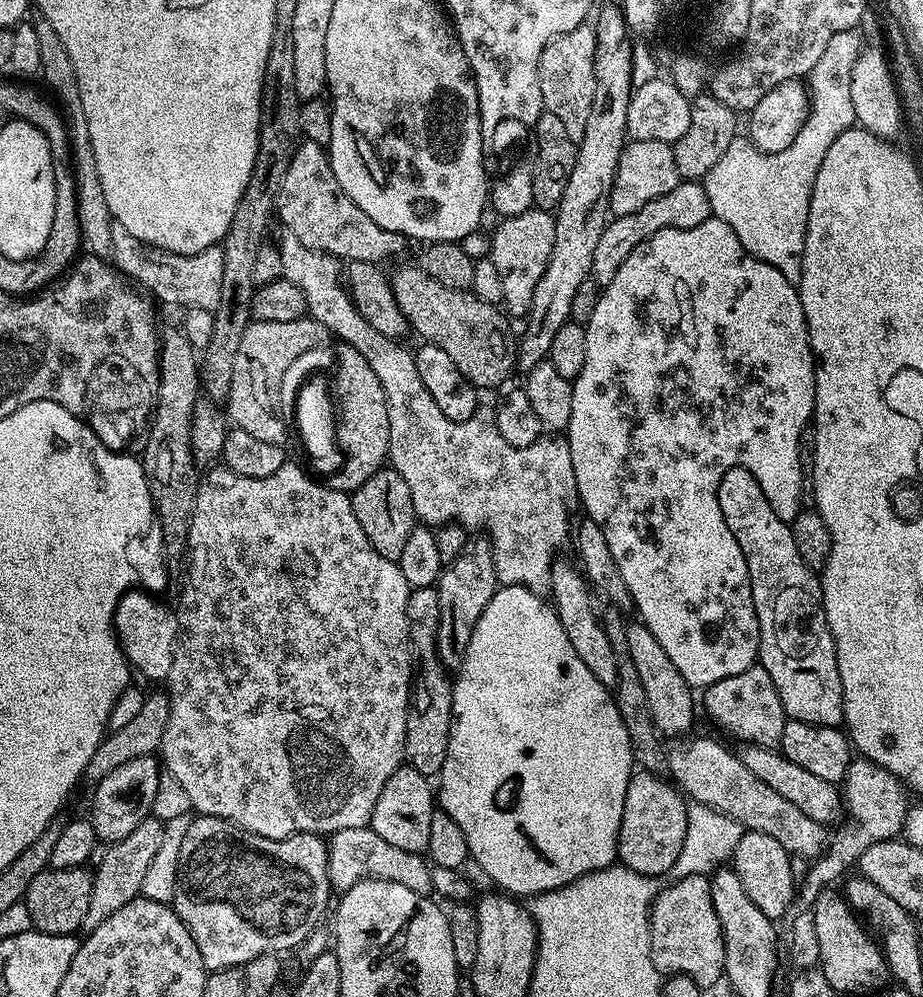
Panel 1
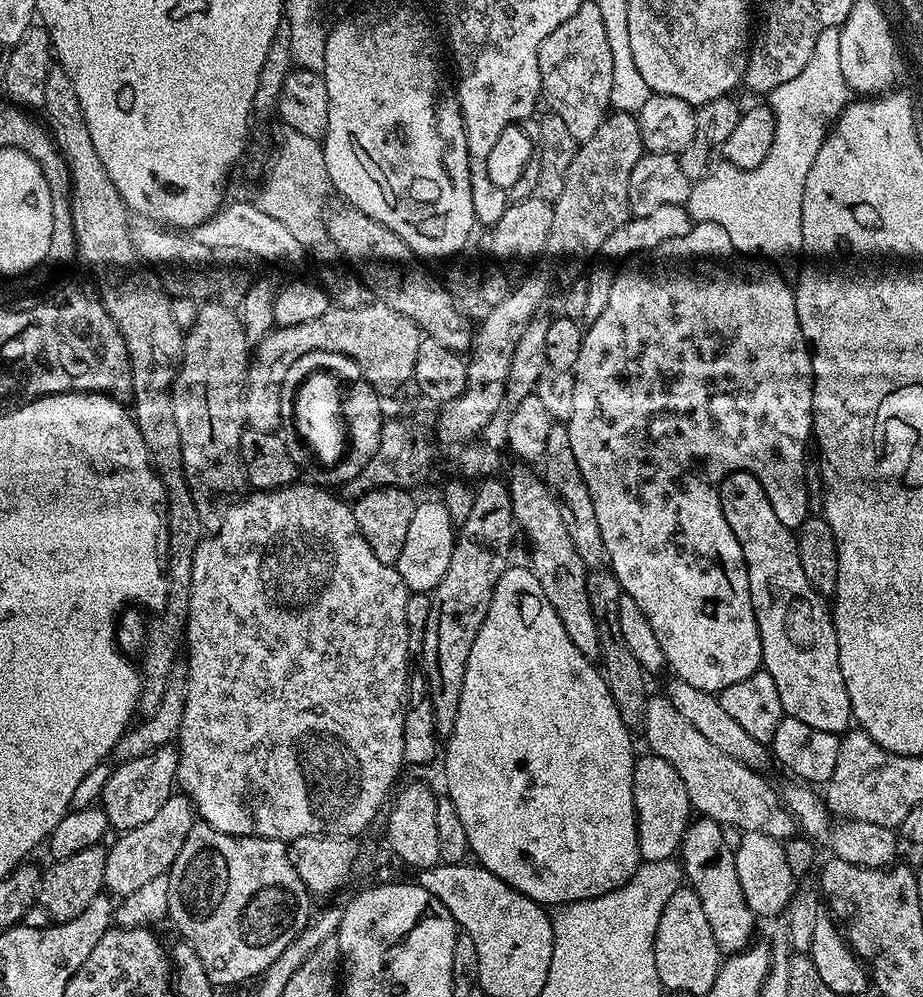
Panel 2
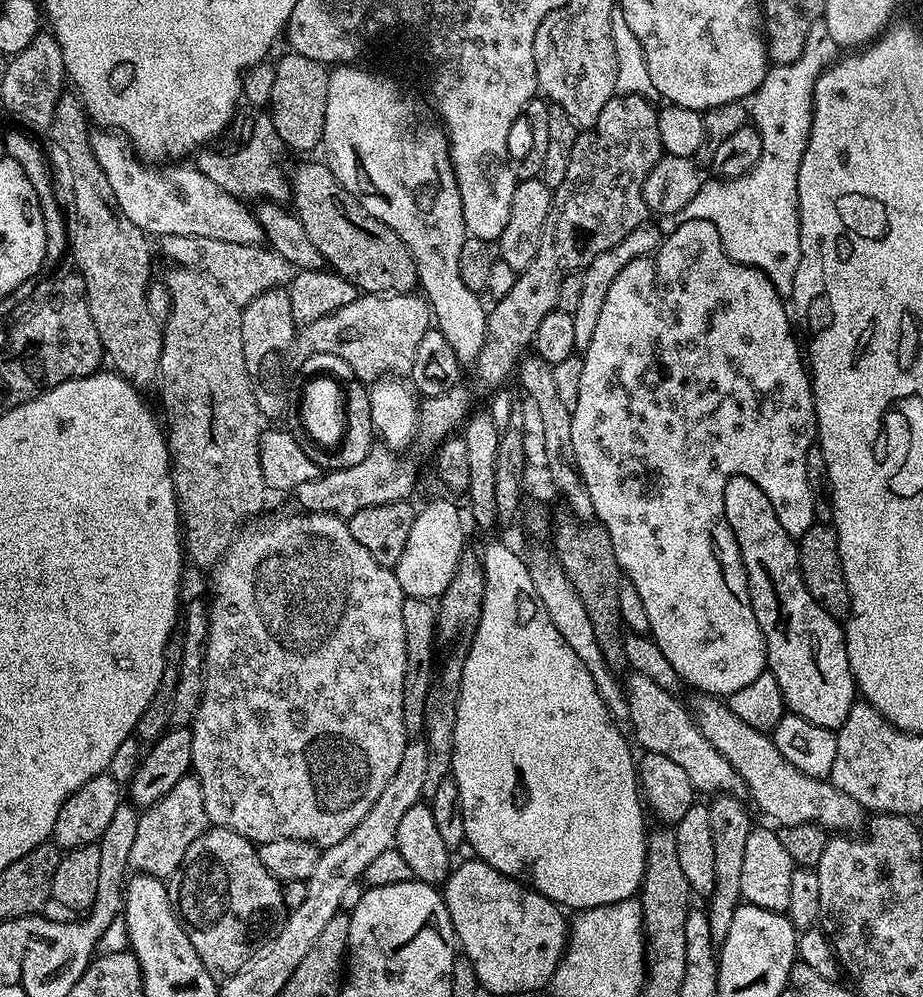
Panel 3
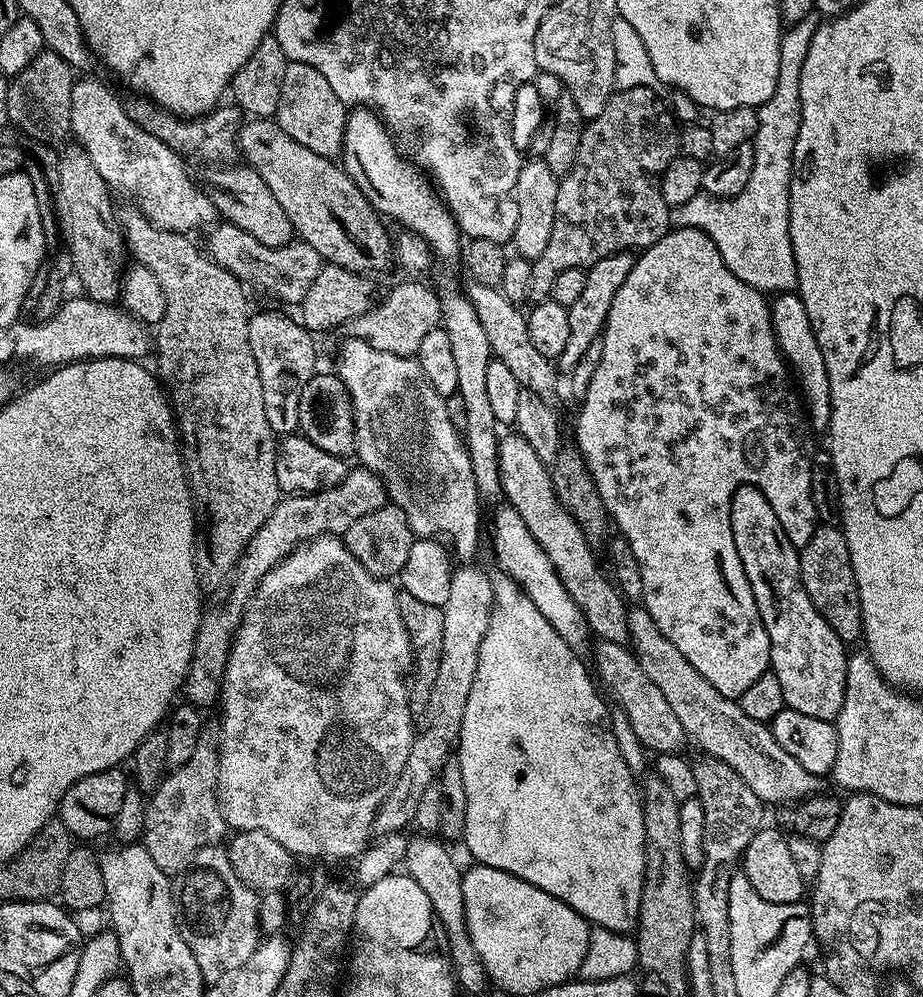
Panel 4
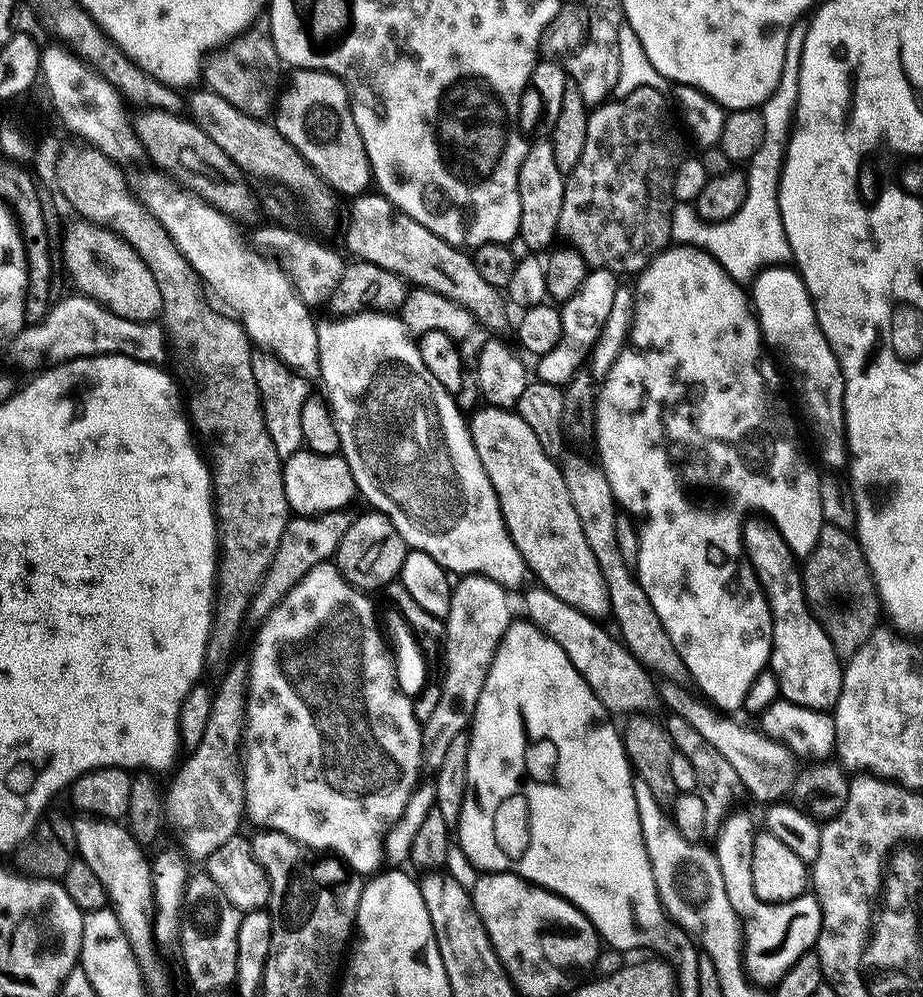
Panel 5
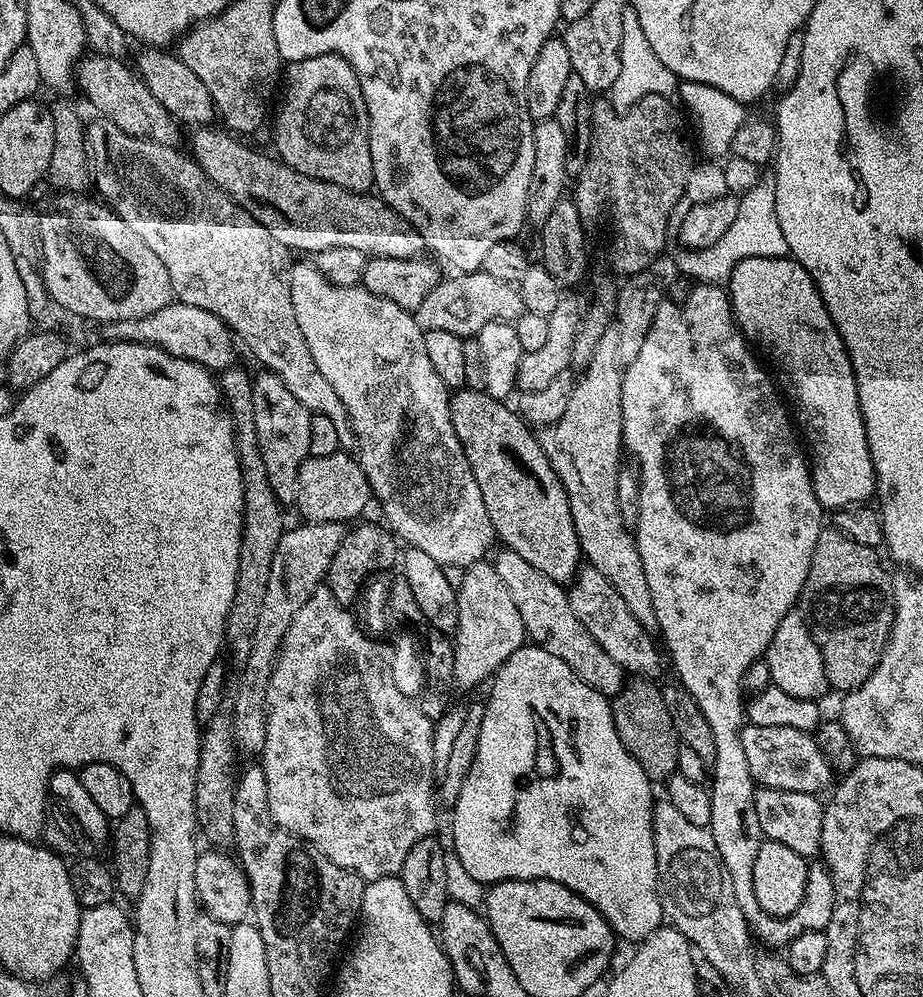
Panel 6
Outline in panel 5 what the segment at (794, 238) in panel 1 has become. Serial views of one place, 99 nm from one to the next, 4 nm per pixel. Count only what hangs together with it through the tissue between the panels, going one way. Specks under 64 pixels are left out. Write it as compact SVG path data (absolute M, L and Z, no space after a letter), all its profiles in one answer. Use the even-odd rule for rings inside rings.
M804 22L794 24L788 29L786 62L782 62L778 86L759 109L762 122L766 122L766 134L762 137L762 146L758 146L758 154L746 161L748 189L746 202L742 202L738 214L717 224L709 224L698 215L695 207L688 204L677 205L672 212L671 239L676 244L689 244L691 248L709 252L720 263L722 270L730 274L730 278L741 282L752 281L764 268L787 265L792 258L782 214L778 210L776 191L780 185L780 171L788 149L788 137L792 135L794 127L798 102L798 74L802 62L802 46L806 46L807 29L807 23Z

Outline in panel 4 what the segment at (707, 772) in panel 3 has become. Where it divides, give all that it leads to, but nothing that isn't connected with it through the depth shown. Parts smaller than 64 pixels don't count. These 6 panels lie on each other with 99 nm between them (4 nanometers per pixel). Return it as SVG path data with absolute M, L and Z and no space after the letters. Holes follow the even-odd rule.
M599 641L596 646L594 662L592 661L595 675L603 689L610 692L614 700L612 702L623 710L626 718L630 718L630 726L634 726L634 734L638 734L645 749L652 754L679 753L684 740L686 741L682 722L678 722L674 710L670 710L662 690L658 690L658 686L654 686L650 678L646 678L636 653L625 644Z

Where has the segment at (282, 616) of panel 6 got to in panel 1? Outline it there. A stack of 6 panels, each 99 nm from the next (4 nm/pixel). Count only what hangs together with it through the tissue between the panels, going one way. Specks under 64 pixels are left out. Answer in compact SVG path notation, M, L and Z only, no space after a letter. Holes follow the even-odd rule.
M158 819L143 820L138 830L133 830L131 834L126 834L126 838L122 838L116 844L109 844L103 849L104 857L92 872L90 906L86 910L84 919L85 929L91 930L106 922L106 918L110 918L114 910L122 910L122 906L126 906L141 895L140 887L143 878L146 877L146 870L150 869L150 862L158 851L159 843L162 842L163 828L163 823Z

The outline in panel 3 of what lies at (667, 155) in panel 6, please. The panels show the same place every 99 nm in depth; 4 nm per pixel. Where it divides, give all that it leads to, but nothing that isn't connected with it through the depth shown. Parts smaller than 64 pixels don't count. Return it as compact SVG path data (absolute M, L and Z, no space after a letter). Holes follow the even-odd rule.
M617 94L610 98L610 102L606 102L606 106L602 106L598 122L577 135L574 150L570 154L570 170L566 170L566 178L562 178L552 193L550 214L546 218L542 242L538 242L538 254L534 254L534 262L530 262L530 266L526 266L526 270L517 275L510 294L488 308L486 342L474 365L476 380L482 387L496 390L507 385L504 383L511 376L513 379L522 355L532 348L532 340L538 334L542 318L557 311L558 290L562 290L564 279L572 272L590 266L590 262L594 262L602 250L610 250L610 246L622 242L622 238L626 238L627 234L647 221L650 213L644 196L646 175L664 155L661 135L658 134L657 114L653 101L644 96Z

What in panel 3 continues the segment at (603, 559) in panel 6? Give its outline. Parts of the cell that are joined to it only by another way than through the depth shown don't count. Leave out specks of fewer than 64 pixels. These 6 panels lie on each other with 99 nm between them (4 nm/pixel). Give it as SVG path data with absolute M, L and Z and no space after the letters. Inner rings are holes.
M696 694L693 697L692 704L690 700L690 711L698 730L708 739L710 746L714 746L714 750L718 750L718 754L722 754L726 762L730 762L732 769L740 775L740 783L746 792L748 788L749 794L756 799L757 806L770 819L777 820L777 825L820 824L832 834L856 834L865 827L866 809L854 798L850 798L850 794L842 794L842 790L832 785L831 779L819 780L810 774L802 774L798 766L793 766L790 762L786 762L786 758L782 758L782 753L778 751L778 746L772 741L769 733L754 730L754 726L746 726L746 722L742 722L738 714L731 712L721 697L707 694Z

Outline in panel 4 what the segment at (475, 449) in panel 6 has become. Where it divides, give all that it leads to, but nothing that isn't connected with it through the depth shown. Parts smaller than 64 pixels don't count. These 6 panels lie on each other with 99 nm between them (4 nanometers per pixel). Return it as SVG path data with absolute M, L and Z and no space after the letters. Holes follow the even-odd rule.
M511 434L499 441L498 466L500 481L504 491L503 499L526 522L526 530L534 534L538 546L546 550L558 578L562 578L562 586L566 586L566 594L578 602L578 610L588 623L588 631L599 641L608 643L629 643L628 609L620 589L600 570L595 556L592 554L590 542L586 538L576 520L563 508L555 494L551 482L552 473L549 465L543 464L534 454L530 442L518 434Z

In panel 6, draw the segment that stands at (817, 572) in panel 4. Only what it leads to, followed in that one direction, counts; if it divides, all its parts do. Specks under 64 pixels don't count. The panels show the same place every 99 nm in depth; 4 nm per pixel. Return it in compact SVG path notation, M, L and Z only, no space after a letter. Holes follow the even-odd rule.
M821 527L818 546L814 546L814 558L810 558L810 574L806 574L804 589L800 592L798 604L822 654L826 678L829 685L835 691L837 688L840 694L850 693L867 682L882 658L884 647L888 645L888 637L892 635L894 580L891 575L888 577L883 562L876 555L873 549L854 542L835 527Z

